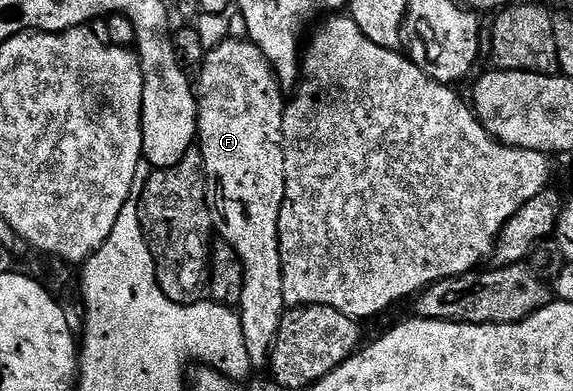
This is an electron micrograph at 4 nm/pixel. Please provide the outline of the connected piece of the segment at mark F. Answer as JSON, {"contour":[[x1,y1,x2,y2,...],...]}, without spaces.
{"contour":[[228,39,221,42,217,48,207,50,207,55,203,58,203,72,197,78,197,100,199,103,197,147,203,152,205,175,207,176,207,204,211,206,213,229,222,240,229,243,229,247,233,247,233,251,237,251,237,255,241,259,241,267,245,271,245,291,241,291,241,303,237,307,237,312,241,319,241,329,245,335,245,349,249,351,252,370,266,370,277,339,277,331,281,327,281,319,288,308,283,294,283,272,281,271,281,257,279,255,279,220,281,219,281,207,285,199,285,151,283,150,285,93,275,77,274,69,265,59,265,55,261,55,261,51,250,39]]}

